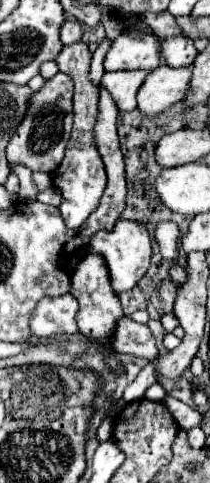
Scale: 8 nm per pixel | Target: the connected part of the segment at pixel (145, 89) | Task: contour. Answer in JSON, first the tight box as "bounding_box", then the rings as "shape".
{"bounding_box":[138,65,192,115],"shape":[[[160,65],[142,83],[138,91],[138,109],[144,111],[144,115],[154,115],[182,101],[184,95],[188,95],[190,79],[192,79],[192,65],[178,69]]]}

